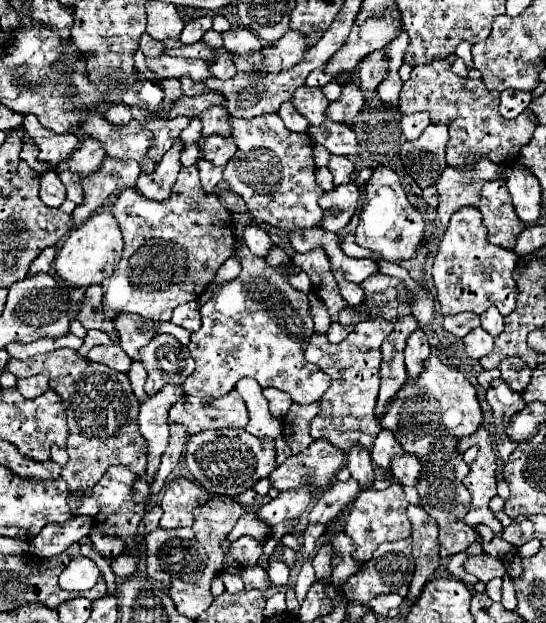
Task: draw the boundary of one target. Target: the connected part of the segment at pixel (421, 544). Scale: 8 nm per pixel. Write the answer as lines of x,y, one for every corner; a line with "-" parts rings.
408,505
408,517
412,521
412,541
414,541
414,561
416,571
410,583
406,599
412,603
420,593
424,583
432,577
440,561
440,545
438,545
438,527
432,527
432,517
418,505

